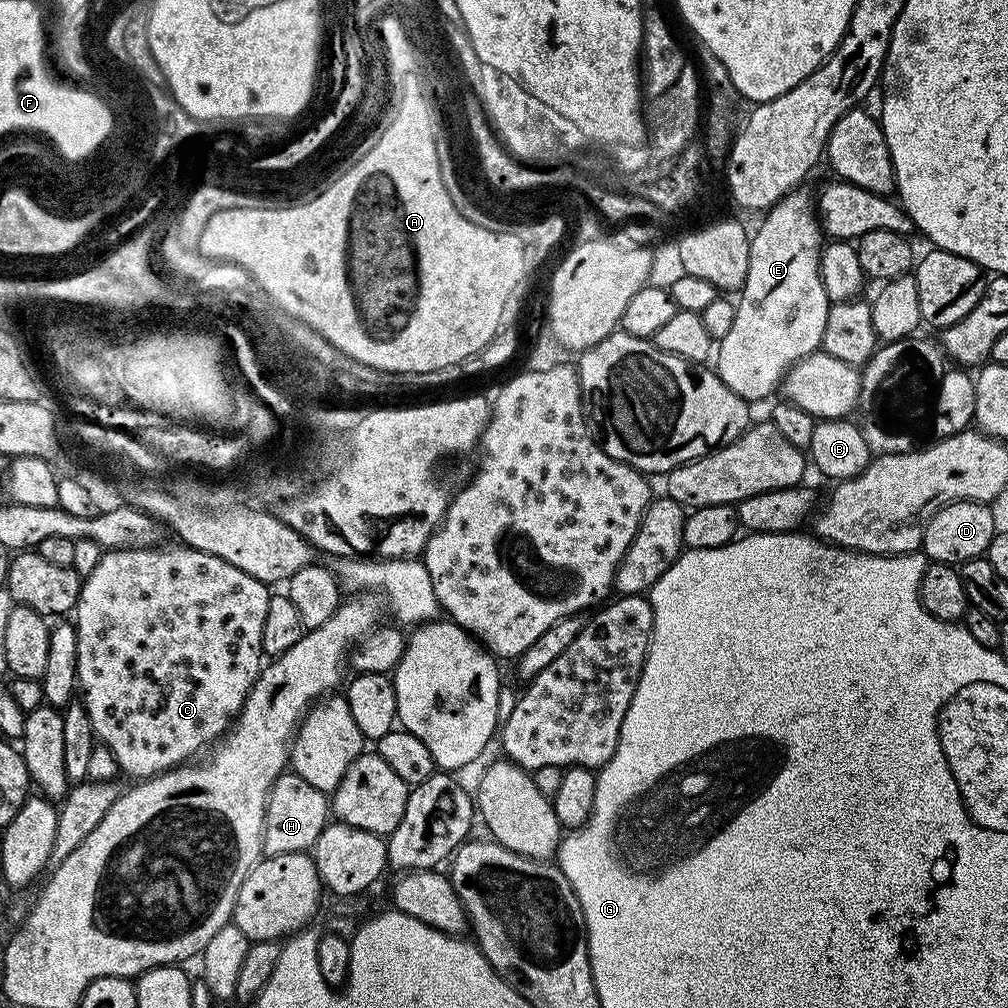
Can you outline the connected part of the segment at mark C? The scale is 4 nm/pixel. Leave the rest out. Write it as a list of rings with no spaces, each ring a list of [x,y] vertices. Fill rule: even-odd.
[[[181,542],[167,544],[150,548],[113,548],[105,551],[101,555],[98,566],[94,566],[92,573],[81,583],[80,600],[74,609],[74,623],[78,634],[78,666],[76,667],[78,692],[82,697],[88,721],[97,741],[108,748],[110,754],[114,754],[125,777],[127,775],[136,776],[132,778],[159,776],[161,772],[168,772],[180,764],[189,763],[197,754],[203,753],[205,749],[215,744],[235,724],[236,717],[239,716],[254,682],[260,677],[262,667],[260,643],[262,625],[266,622],[269,585],[214,554],[190,548]]]

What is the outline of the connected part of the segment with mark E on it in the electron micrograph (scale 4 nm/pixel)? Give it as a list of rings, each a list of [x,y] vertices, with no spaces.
[[[804,190],[789,192],[775,206],[767,209],[764,218],[760,229],[754,232],[748,242],[750,258],[746,282],[735,301],[734,326],[730,326],[726,338],[718,341],[718,347],[714,352],[716,375],[722,378],[722,382],[726,382],[726,386],[730,386],[730,390],[734,390],[734,394],[749,402],[764,400],[775,388],[777,391],[788,369],[802,357],[809,356],[821,347],[826,328],[826,314],[830,307],[820,277],[822,227],[813,197],[808,197]]]

